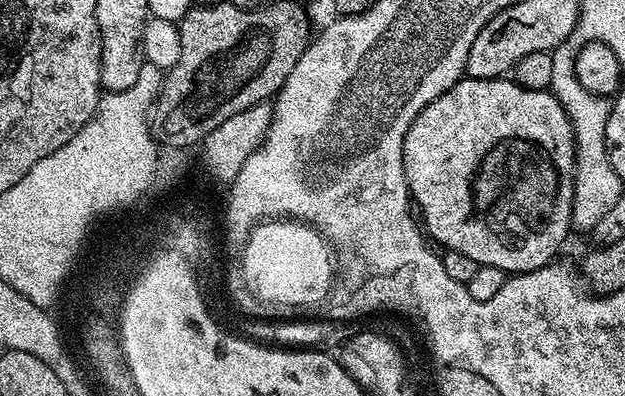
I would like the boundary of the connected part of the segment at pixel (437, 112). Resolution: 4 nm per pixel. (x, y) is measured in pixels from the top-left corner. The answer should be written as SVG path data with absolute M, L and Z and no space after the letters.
M463 77L452 89L448 89L440 97L433 99L416 117L416 121L408 129L404 137L402 160L404 161L404 177L408 181L411 200L418 202L424 211L424 231L439 248L446 251L464 253L464 257L472 257L479 267L492 265L507 273L535 271L546 266L555 258L554 255L562 247L562 242L572 232L574 222L574 169L576 166L576 148L574 146L574 126L563 107L562 102L549 90L537 91L534 87L521 87L513 83L513 78L472 79Z

